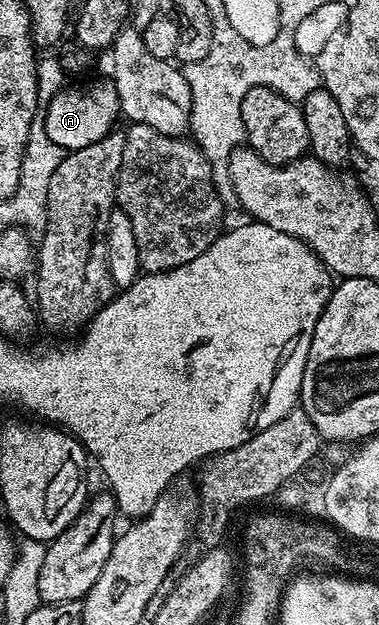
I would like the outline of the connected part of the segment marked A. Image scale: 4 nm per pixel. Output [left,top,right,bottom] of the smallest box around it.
[44,76,120,152]

